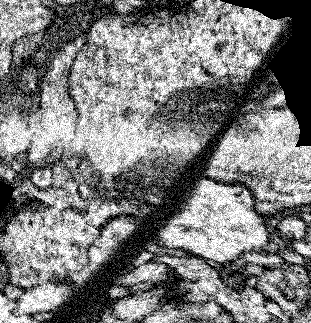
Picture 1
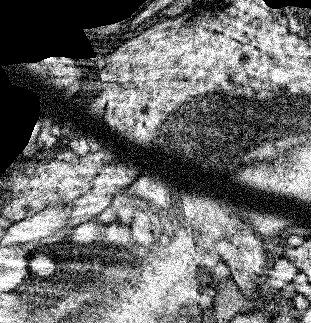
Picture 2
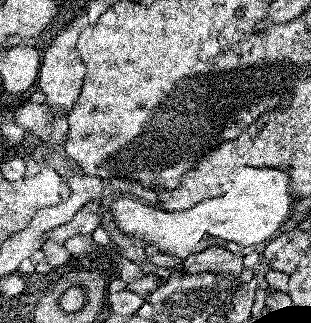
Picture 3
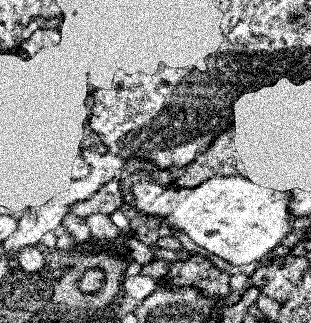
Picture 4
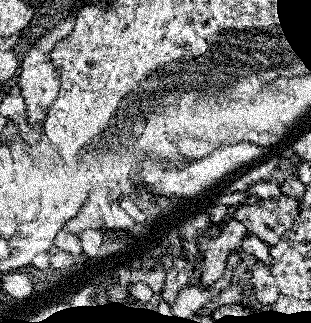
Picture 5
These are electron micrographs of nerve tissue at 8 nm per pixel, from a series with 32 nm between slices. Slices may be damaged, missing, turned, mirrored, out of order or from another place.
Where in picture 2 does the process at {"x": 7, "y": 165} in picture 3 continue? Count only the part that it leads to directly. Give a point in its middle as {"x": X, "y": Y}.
{"x": 80, "y": 146}

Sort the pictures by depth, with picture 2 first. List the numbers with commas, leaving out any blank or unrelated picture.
2, 1, 5, 4, 3

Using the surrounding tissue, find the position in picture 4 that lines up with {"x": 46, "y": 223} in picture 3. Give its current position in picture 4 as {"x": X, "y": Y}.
{"x": 65, "y": 197}

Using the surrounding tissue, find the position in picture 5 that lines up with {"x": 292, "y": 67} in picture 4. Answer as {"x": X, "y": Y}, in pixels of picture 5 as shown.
{"x": 266, "y": 47}

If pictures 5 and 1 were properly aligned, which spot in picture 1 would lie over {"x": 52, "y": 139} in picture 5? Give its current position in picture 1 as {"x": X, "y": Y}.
{"x": 93, "y": 163}

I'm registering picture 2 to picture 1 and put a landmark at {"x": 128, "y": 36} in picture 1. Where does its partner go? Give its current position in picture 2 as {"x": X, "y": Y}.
{"x": 170, "y": 41}

